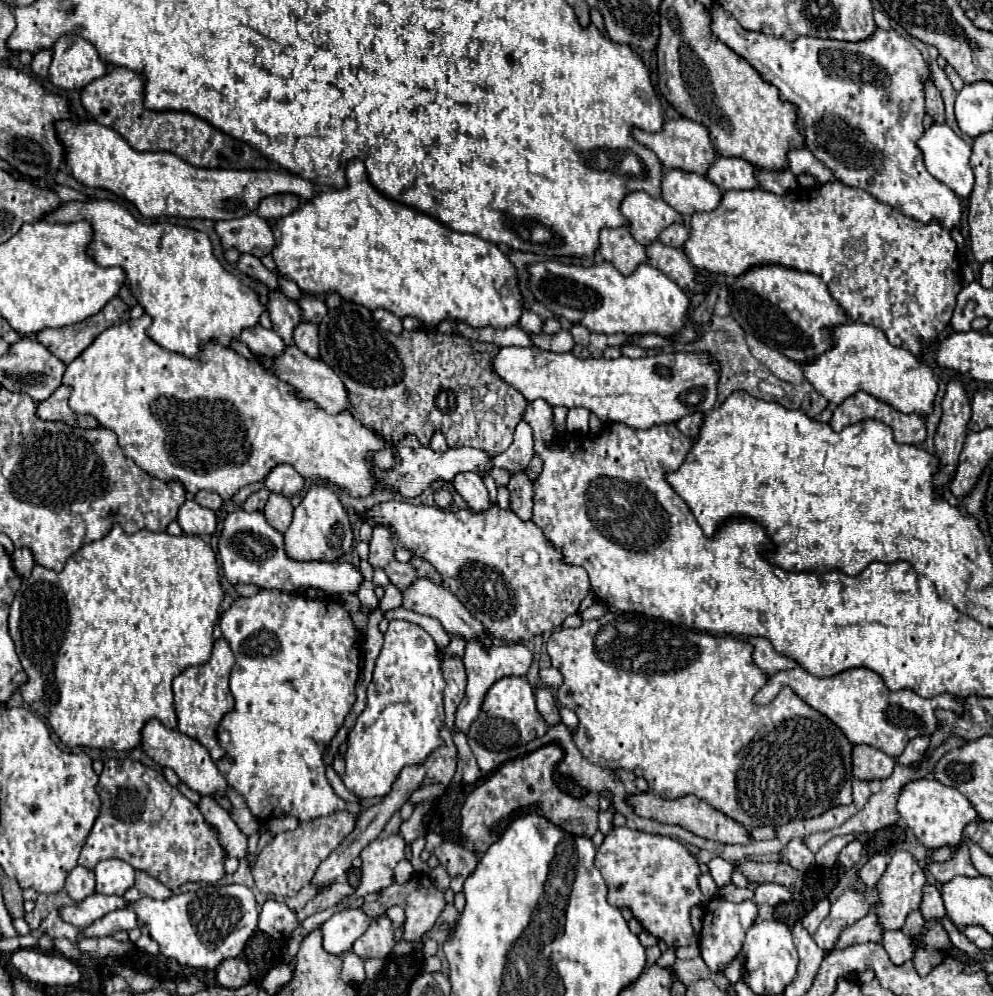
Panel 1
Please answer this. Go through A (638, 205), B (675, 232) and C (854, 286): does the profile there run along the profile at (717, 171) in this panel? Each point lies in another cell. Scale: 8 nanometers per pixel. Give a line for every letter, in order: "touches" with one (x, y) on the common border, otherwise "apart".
A: apart
B: apart
C: touches (739, 189)

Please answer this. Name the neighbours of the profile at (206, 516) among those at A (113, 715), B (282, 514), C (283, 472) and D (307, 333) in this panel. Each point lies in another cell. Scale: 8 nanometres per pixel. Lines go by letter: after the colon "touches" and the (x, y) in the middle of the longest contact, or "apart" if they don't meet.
A: touches (193, 534)
B: apart
C: apart
D: apart

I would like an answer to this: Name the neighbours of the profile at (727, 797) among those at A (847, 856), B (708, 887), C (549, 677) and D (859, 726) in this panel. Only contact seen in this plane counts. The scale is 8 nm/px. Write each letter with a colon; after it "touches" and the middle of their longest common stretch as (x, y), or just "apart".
A: apart
B: apart
C: touches (561, 675)
D: touches (805, 703)

